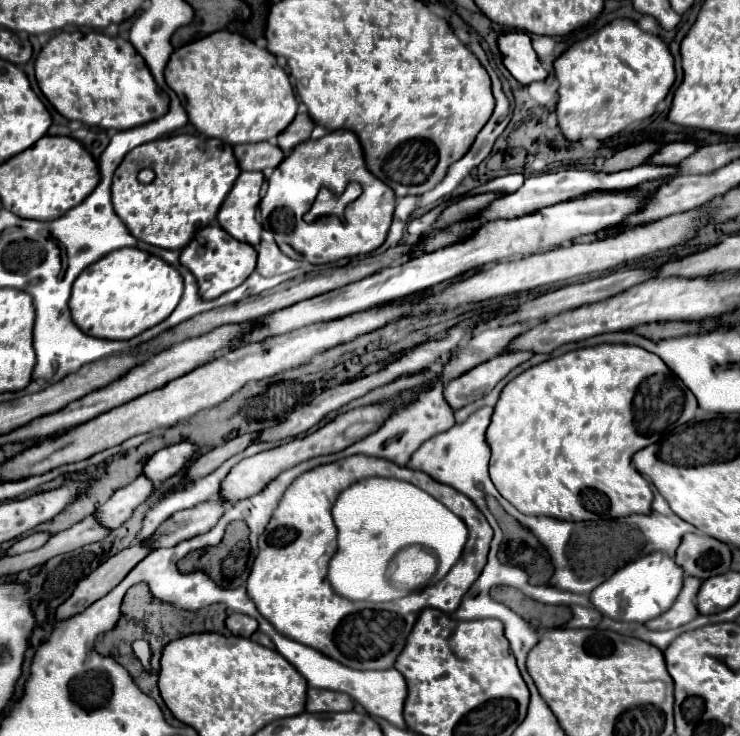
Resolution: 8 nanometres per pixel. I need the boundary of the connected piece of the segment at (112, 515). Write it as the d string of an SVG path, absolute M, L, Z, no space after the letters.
M138 476L132 484L114 492L114 496L110 496L110 500L106 504L102 504L102 508L98 508L98 512L94 512L96 520L108 530L118 528L122 522L126 522L130 518L134 508L150 496L152 488L154 486L150 480L146 480L144 476Z

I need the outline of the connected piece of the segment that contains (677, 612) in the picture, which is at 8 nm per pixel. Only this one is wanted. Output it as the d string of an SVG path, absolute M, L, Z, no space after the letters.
M686 576L684 586L682 586L676 602L672 604L672 608L666 610L662 616L646 622L646 628L650 628L650 630L670 630L670 628L678 628L678 626L684 626L690 620L694 620L698 616L698 610L696 610L698 588L700 588L700 580Z

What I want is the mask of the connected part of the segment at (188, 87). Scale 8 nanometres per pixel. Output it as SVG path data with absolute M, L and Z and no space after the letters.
M218 30L176 48L166 64L164 76L166 84L176 92L182 106L186 108L194 128L210 138L218 138L232 146L276 138L296 116L298 102L284 68L278 66L276 58L266 48L258 48L252 40L244 38L238 32Z

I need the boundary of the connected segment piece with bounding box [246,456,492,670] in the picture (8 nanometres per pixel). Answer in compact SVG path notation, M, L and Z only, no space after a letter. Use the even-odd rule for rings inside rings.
M350 456L308 470L306 474L298 476L284 492L270 524L266 526L266 532L258 538L258 554L246 580L246 592L256 604L258 612L282 636L312 646L354 670L386 670L394 666L394 660L406 646L408 614L410 628L416 622L418 612L424 608L438 608L446 614L452 614L458 608L464 592L474 584L486 566L490 540L492 528L488 520L462 492L432 480L424 472L398 466L384 458ZM370 476L396 478L422 488L468 526L468 554L462 552L462 560L450 568L446 580L438 580L438 584L426 586L422 592L412 592L402 600L382 604L352 602L344 596L338 596L334 588L330 588L330 580L326 580L326 568L330 564L330 556L334 556L334 548L338 548L338 530L332 518L332 506L338 494L348 488L348 484Z

